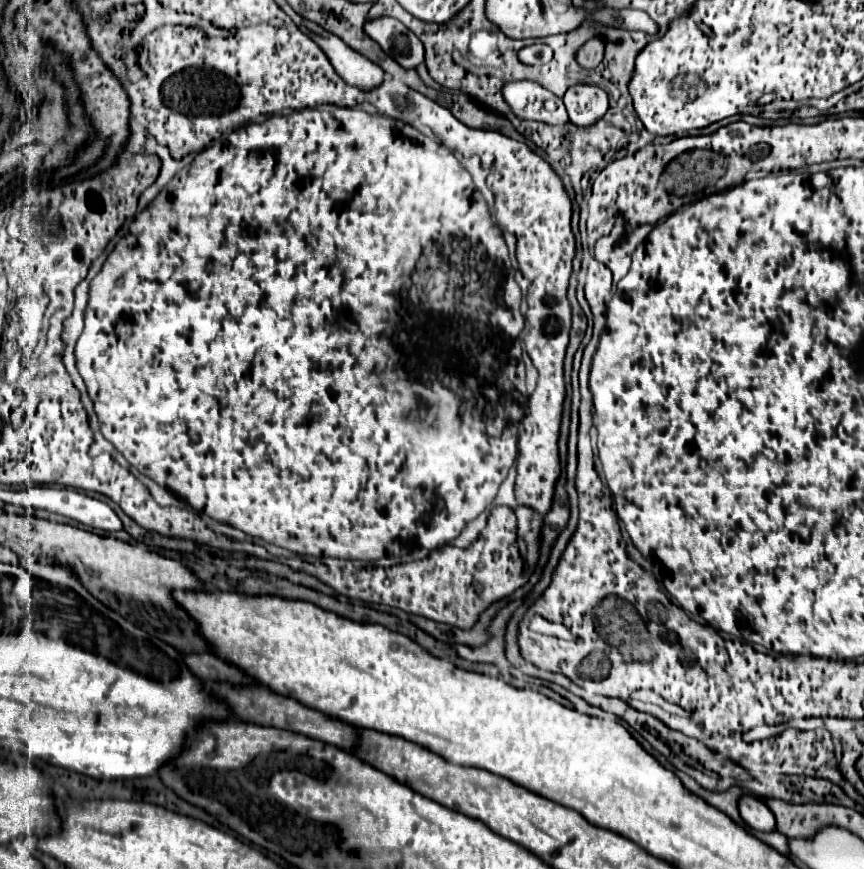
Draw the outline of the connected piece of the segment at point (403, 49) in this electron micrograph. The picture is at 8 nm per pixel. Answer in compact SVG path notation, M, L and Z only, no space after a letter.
M380 16L364 24L364 32L380 44L380 48L390 54L402 68L416 68L424 62L424 46L418 36L408 30L400 20L390 16Z

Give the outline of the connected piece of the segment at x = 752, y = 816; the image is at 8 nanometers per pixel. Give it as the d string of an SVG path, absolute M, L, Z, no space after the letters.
M744 794L738 800L738 810L742 820L756 830L764 830L764 832L772 832L774 828L774 814L770 814L770 808L766 806L766 802L762 798L756 798L752 794Z

